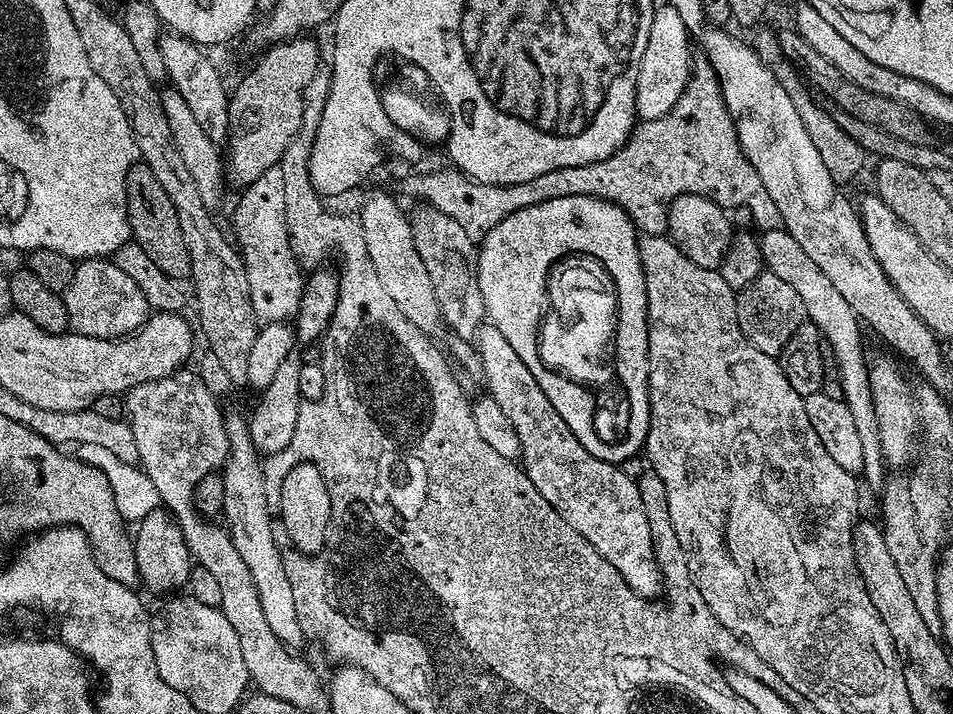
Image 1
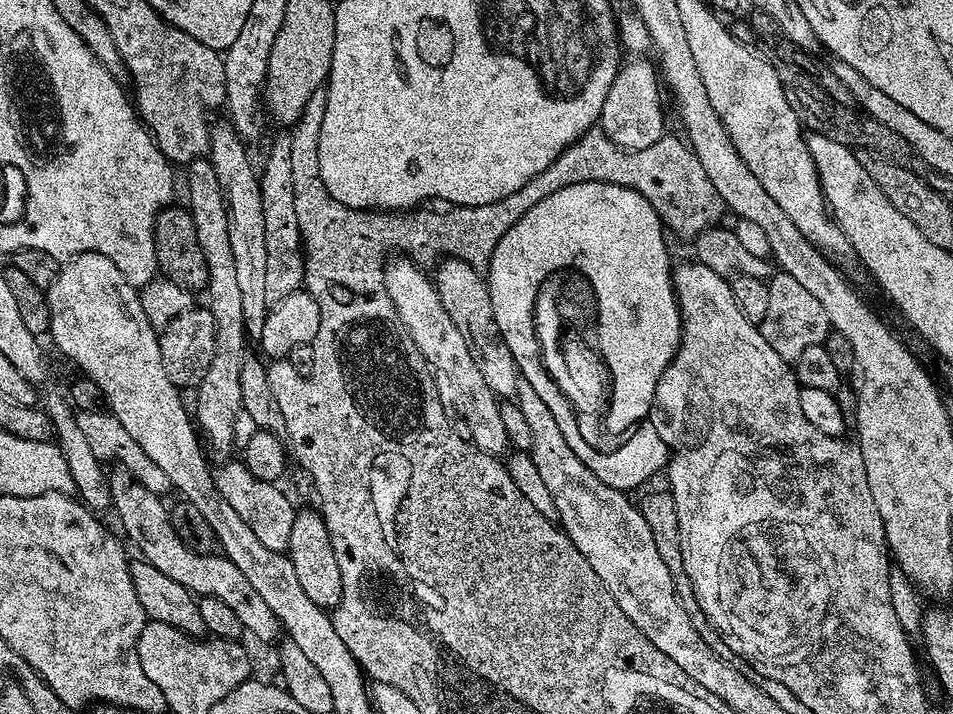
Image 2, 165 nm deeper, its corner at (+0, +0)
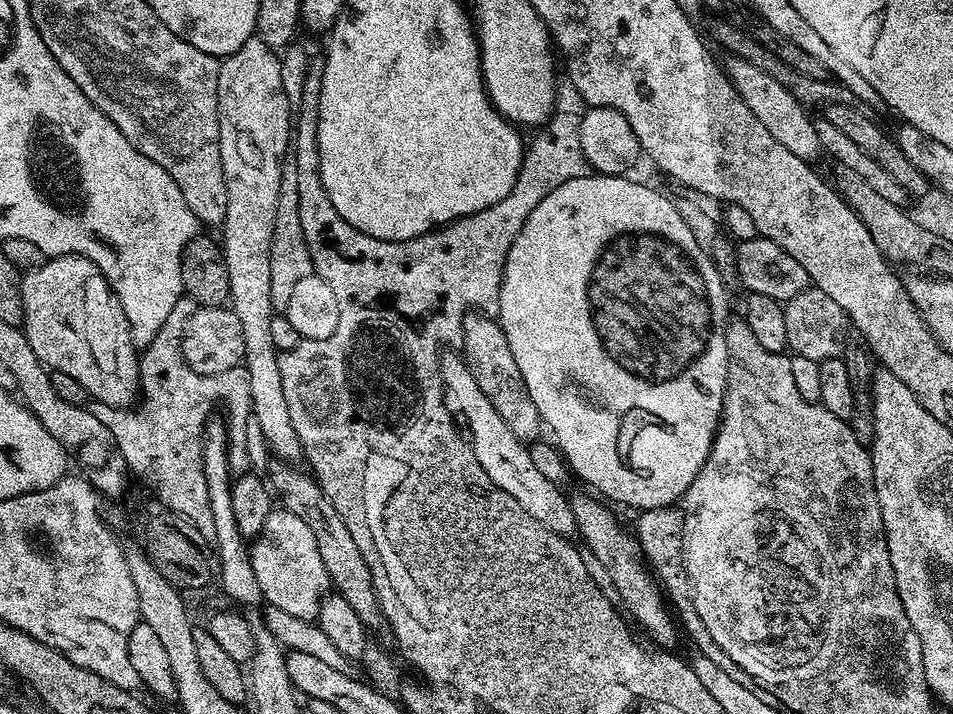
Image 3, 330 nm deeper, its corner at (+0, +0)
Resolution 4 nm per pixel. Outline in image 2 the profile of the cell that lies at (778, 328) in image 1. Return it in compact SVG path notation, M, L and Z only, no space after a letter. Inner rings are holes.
M777 271L767 281L767 285L770 303L766 306L764 320L758 327L766 342L770 342L770 350L774 350L774 354L778 354L783 360L794 362L802 354L802 350L827 341L830 325L826 306L821 306L814 294L808 293L797 280L790 278L790 274L781 271Z

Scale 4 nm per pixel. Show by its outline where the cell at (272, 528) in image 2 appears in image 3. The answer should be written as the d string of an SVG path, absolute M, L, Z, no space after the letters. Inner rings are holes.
M274 508L267 516L264 530L251 543L249 552L261 597L267 605L274 605L303 620L315 621L319 617L320 604L331 587L331 580L319 557L314 534L302 518L288 509Z

